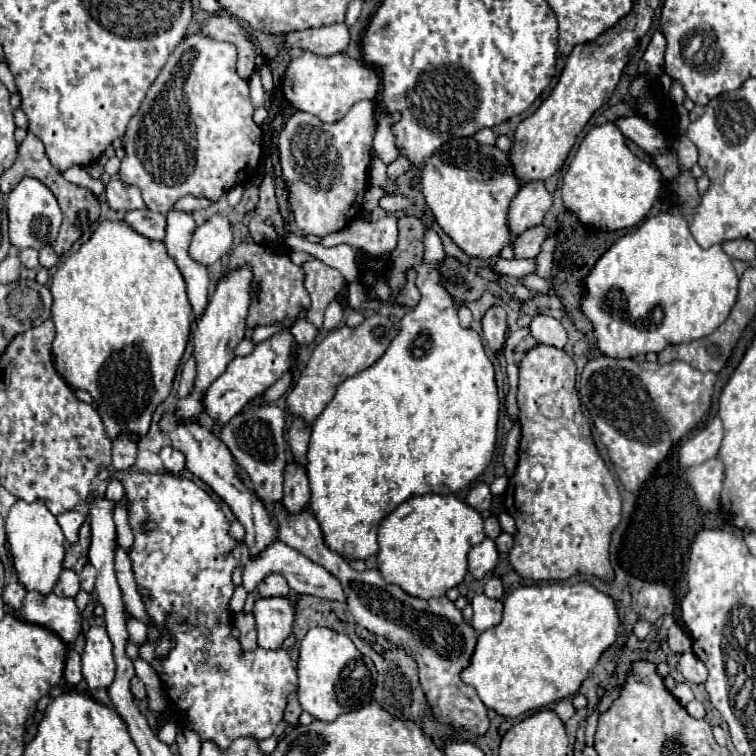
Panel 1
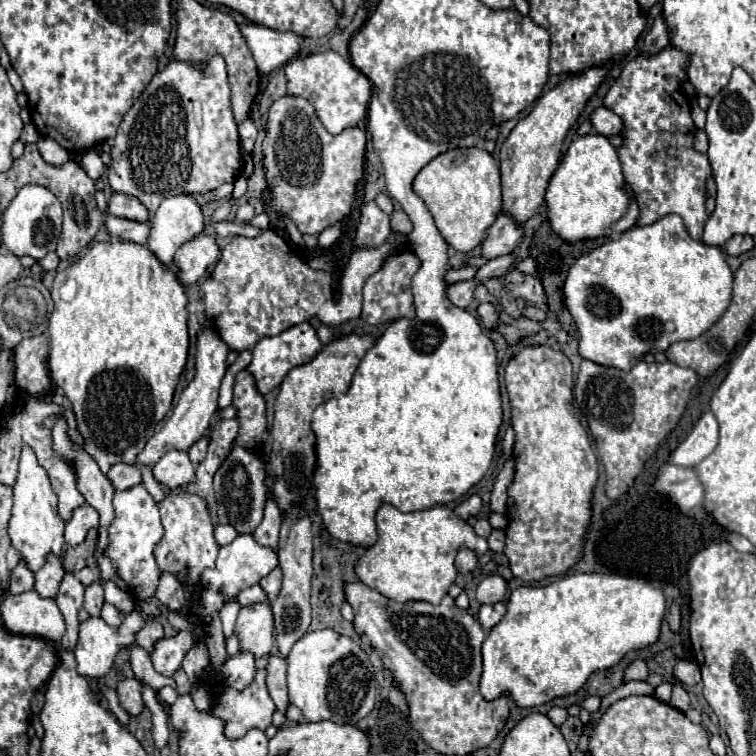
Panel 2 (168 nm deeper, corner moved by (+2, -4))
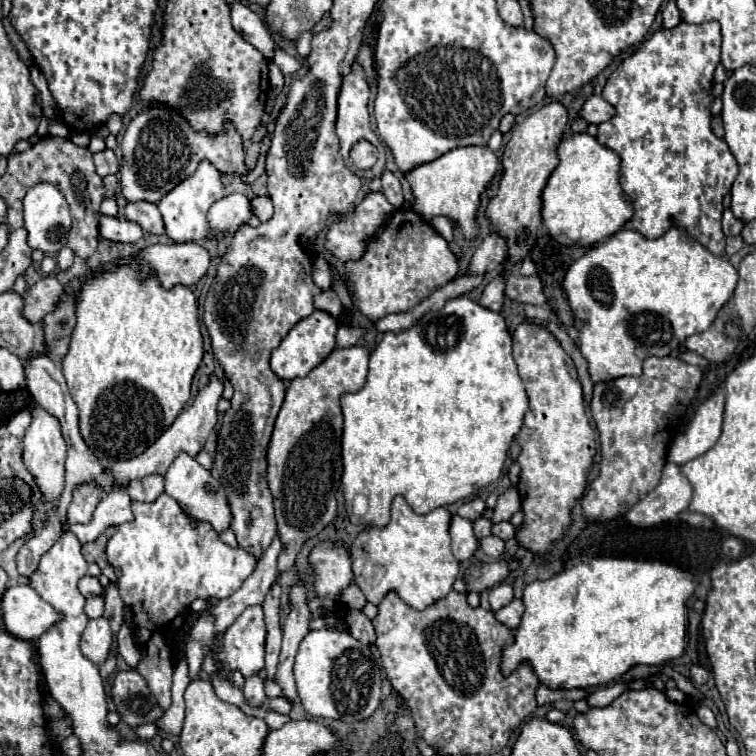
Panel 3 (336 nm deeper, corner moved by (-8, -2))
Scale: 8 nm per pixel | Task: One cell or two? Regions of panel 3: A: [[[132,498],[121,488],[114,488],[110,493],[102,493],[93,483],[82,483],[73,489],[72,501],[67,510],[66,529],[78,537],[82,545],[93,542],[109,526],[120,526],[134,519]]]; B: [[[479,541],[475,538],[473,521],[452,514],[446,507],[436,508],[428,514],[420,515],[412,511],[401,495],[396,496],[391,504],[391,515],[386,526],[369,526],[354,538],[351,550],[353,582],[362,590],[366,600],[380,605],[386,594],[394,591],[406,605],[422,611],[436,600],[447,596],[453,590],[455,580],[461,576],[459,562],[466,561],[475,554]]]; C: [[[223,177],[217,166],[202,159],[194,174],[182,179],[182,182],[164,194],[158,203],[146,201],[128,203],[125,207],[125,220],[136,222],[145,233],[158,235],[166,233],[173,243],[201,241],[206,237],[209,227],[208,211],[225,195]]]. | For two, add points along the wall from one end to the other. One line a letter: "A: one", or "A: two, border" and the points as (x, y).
A: two, border (102, 493), (92, 512), (91, 518), (86, 523), (66, 525)
B: two, border (452, 514), (448, 529), (450, 549), (451, 553), (460, 561)
C: two, border (156, 203), (155, 205), (160, 212), (165, 232)

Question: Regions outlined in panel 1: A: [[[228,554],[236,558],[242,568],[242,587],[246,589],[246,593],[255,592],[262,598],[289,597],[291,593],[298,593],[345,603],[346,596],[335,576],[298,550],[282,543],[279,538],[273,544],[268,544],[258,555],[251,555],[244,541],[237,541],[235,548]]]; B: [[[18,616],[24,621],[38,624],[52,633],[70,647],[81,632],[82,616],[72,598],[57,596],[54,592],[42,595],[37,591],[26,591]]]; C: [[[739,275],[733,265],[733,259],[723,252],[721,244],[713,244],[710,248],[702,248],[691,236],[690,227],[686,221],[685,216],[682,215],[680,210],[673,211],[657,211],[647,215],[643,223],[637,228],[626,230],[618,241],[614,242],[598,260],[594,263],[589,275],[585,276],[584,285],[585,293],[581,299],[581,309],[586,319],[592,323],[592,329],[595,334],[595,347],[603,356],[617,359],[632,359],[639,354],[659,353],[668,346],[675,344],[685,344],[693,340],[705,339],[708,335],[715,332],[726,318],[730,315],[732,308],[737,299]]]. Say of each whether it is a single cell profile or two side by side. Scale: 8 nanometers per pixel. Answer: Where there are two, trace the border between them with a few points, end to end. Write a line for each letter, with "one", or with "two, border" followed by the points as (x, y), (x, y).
A: two, border (256, 592), (256, 587), (272, 572), (279, 573), (286, 580), (291, 592)
B: one
C: one

